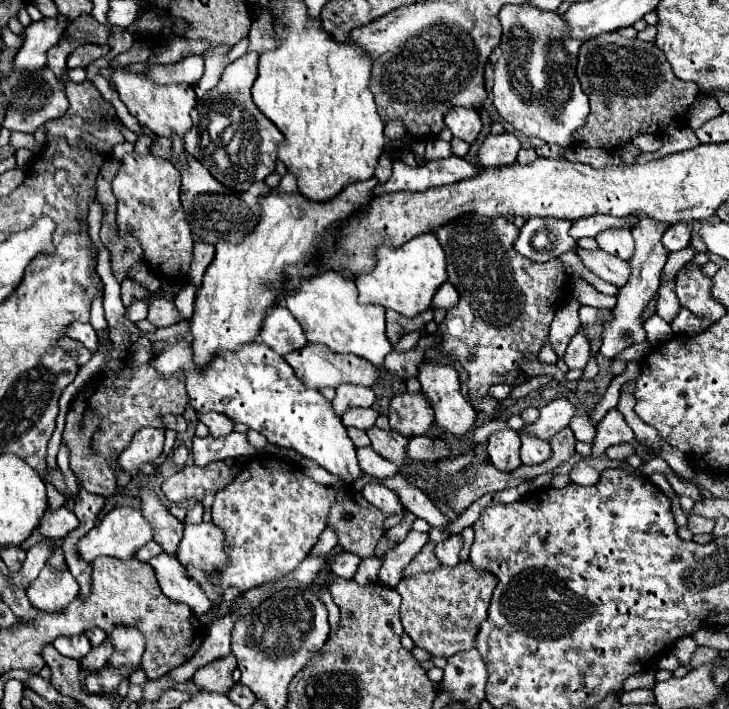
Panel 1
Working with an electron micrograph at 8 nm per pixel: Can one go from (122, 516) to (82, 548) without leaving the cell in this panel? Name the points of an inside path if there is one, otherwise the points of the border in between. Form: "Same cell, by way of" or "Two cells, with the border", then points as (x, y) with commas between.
Same cell, by way of (107, 524), (95, 541)

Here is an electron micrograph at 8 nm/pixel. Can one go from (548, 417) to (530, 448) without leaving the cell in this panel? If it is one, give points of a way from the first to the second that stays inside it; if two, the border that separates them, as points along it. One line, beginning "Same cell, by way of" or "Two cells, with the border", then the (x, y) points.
Two cells, with the border (520, 436), (532, 435), (538, 437), (540, 440), (550, 442)

